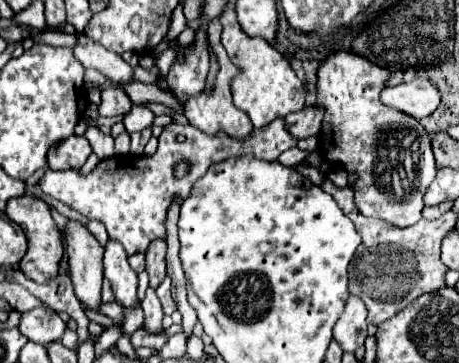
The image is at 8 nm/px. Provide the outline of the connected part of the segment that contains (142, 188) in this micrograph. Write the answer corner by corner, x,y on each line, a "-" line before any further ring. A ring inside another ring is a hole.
275,120
263,130
255,130
251,138
239,142
229,138
227,134
209,136
193,126
181,126
181,124
169,124
165,126
163,134
159,136
159,148
153,156
135,156
135,154
117,154
111,158
101,160
89,174
83,174
81,170
67,170
67,172
55,172
47,170
41,178
41,188
51,198
61,200
71,210
77,210
89,220
99,220
105,224
109,238
123,244
127,250
127,256
135,252
145,252
147,246
153,240
167,240
165,220
169,206
177,200
183,202
191,194
193,184
213,166
227,158
253,154
259,160
277,160
281,152
293,148
297,140
291,138
291,134
285,130
283,120
-
185,136
183,142
177,138
-
177,160
189,160
191,172
177,180
173,176
173,164

